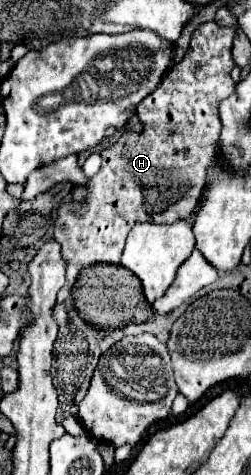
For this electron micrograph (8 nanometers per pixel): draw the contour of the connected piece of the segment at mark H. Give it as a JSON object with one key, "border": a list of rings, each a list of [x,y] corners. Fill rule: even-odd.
{"border":[[[215,21],[199,25],[193,31],[191,47],[185,53],[185,57],[173,65],[173,69],[165,75],[163,83],[153,91],[153,95],[149,95],[147,99],[143,99],[143,103],[139,103],[137,109],[139,109],[139,119],[143,123],[143,131],[141,133],[123,131],[123,135],[113,147],[101,151],[103,167],[89,181],[87,205],[79,207],[73,201],[61,205],[55,221],[55,241],[61,245],[61,253],[69,261],[69,265],[67,265],[67,281],[57,293],[57,303],[63,303],[69,297],[81,269],[93,263],[113,263],[113,265],[119,263],[127,235],[135,223],[141,221],[175,223],[179,219],[191,219],[201,189],[205,185],[207,165],[211,163],[215,145],[219,141],[221,123],[219,123],[217,105],[235,89],[235,83],[231,79],[231,69],[235,67],[231,57],[233,37],[235,37],[235,27],[221,27]],[[171,171],[181,175],[181,183],[163,183],[163,177],[169,175]]]}

